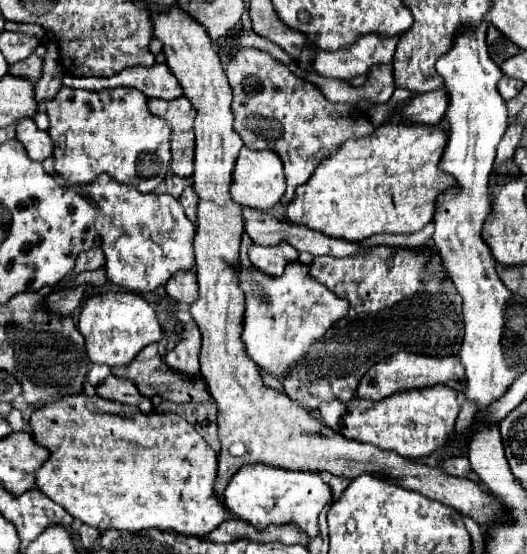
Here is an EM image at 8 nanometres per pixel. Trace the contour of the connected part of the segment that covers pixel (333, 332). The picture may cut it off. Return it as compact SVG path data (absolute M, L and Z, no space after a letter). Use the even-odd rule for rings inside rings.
M374 246L374 250L366 254L366 258L314 258L314 262L310 264L310 276L322 282L336 296L346 298L350 302L350 308L344 318L334 322L334 326L322 336L322 340L314 342L308 356L300 360L300 364L294 364L288 376L282 376L282 388L292 400L310 410L318 410L318 406L328 400L348 402L356 396L360 378L376 362L400 350L436 358L458 354L462 342L462 298L458 298L458 292L454 290L448 274L446 278L428 278L426 270L422 270L420 266L422 258L426 258L426 250L418 250L418 254L414 254L414 250L406 250L402 246Z

